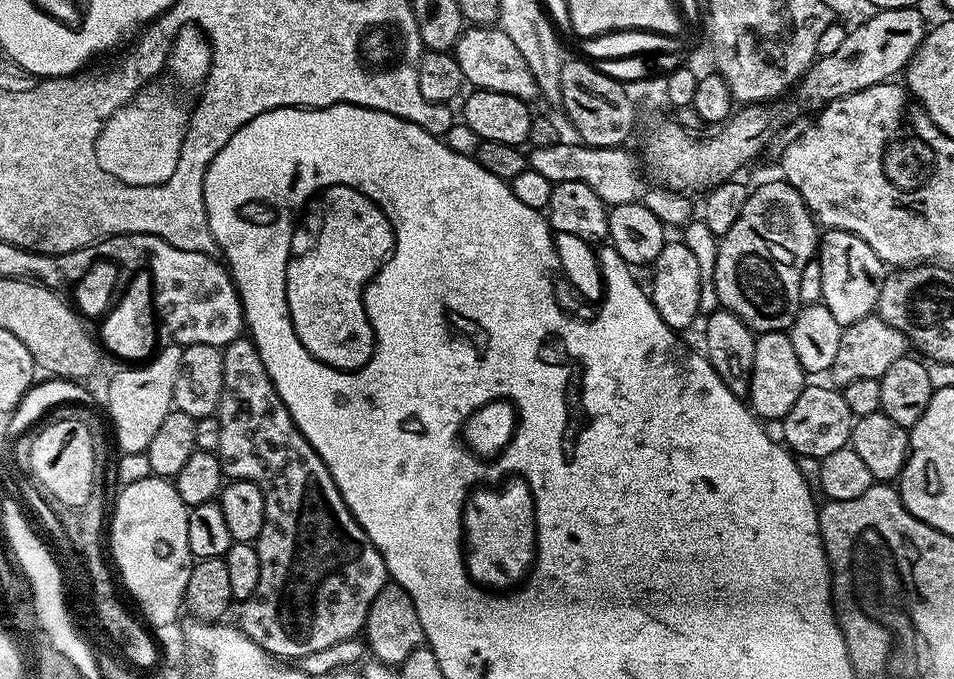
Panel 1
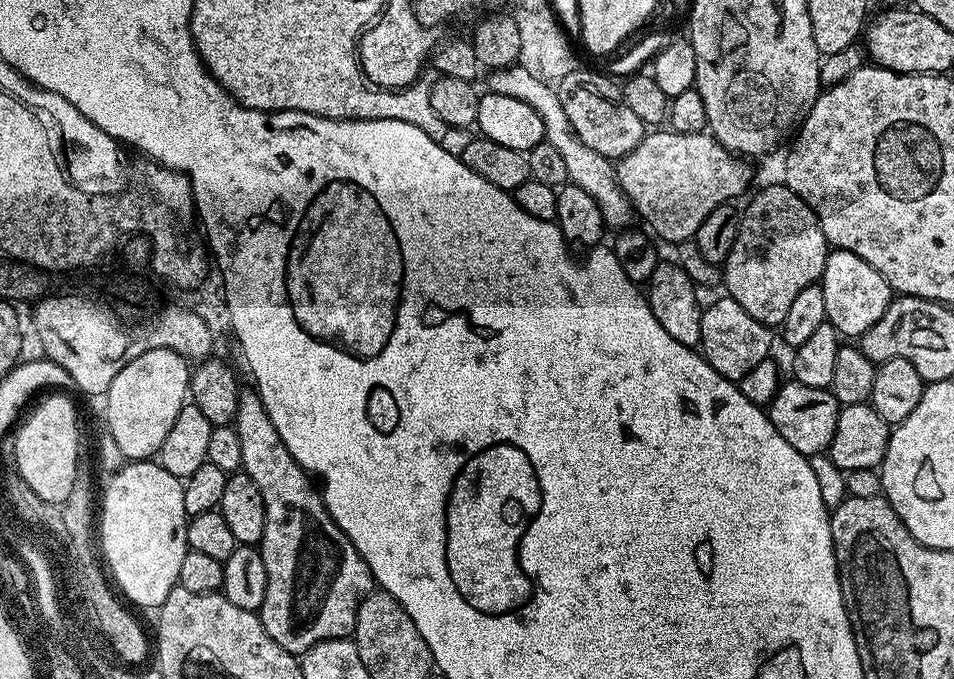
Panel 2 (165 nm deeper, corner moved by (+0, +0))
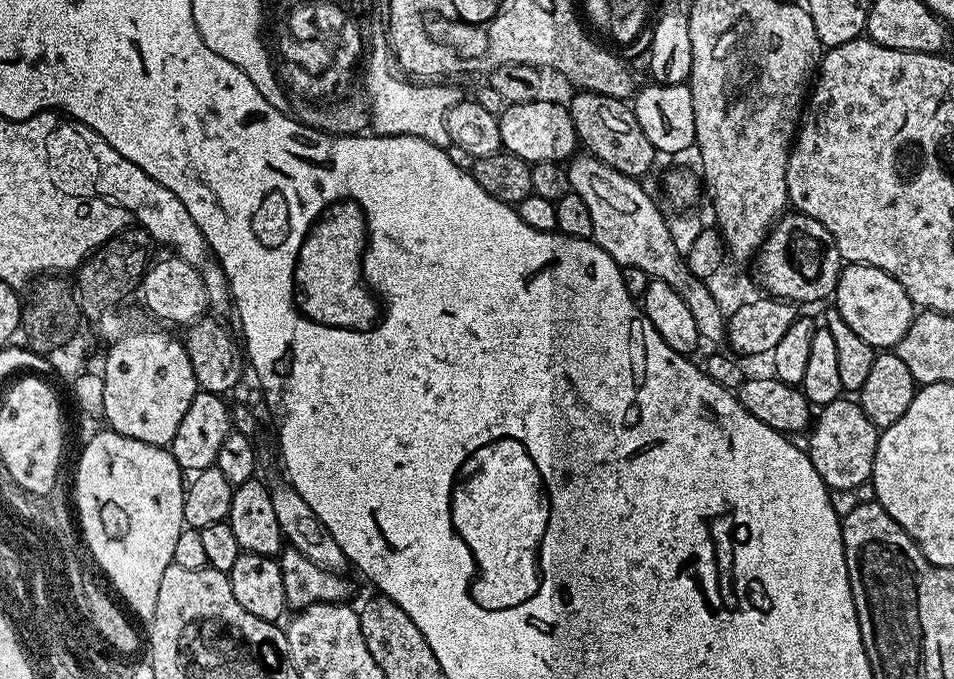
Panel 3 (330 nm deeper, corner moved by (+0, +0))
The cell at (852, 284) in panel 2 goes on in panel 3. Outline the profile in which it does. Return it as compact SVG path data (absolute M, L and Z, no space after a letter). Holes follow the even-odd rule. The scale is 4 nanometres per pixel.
M848 264L841 267L840 280L834 293L835 311L846 318L846 326L862 338L871 348L877 350L895 349L896 343L906 334L912 325L914 305L912 299L902 290L895 276L869 264Z

